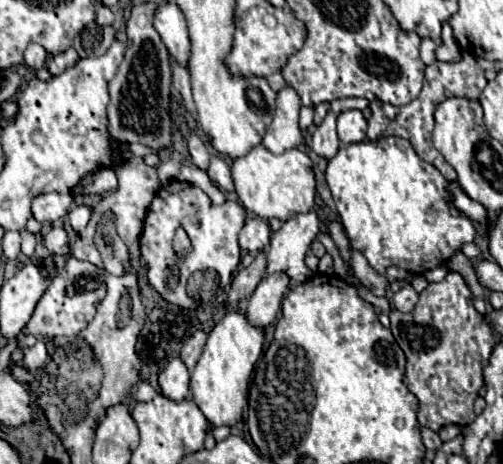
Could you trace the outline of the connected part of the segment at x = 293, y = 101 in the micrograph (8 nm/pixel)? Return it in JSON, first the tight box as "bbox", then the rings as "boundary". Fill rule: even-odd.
{"bbox":[263,85,303,153],"boundary":[[[285,85],[277,93],[277,109],[263,137],[263,145],[271,149],[271,153],[283,153],[287,149],[297,147],[303,141],[303,133],[299,129],[299,109],[301,99],[297,91]]]}

